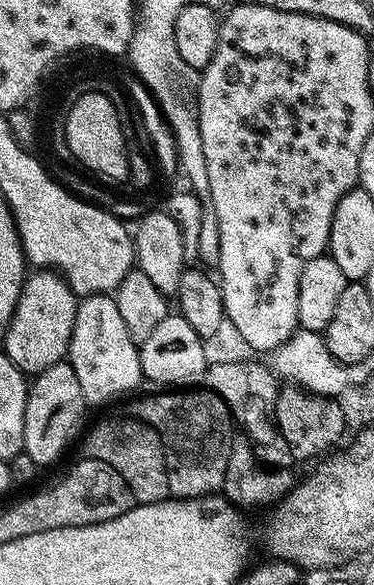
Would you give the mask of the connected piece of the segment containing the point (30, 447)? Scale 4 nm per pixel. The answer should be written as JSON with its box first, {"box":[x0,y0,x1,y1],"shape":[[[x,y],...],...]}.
{"box":[23,360,88,468],"shape":[[[63,360],[52,364],[29,383],[26,391],[26,407],[24,408],[24,444],[23,451],[39,468],[50,466],[66,450],[74,429],[82,422],[82,413],[88,410],[84,400],[84,392],[80,392],[80,380],[76,380],[76,372],[69,361]]]}

